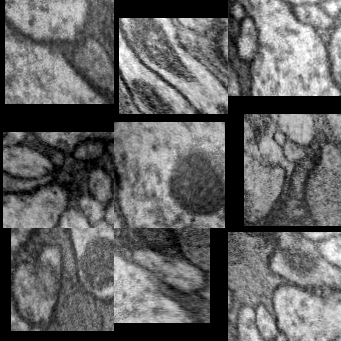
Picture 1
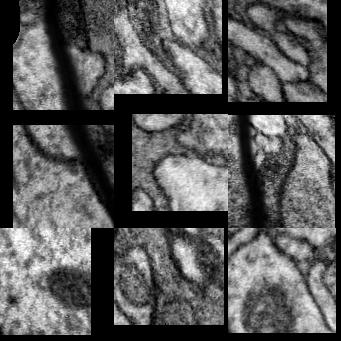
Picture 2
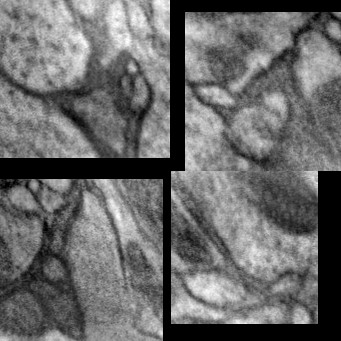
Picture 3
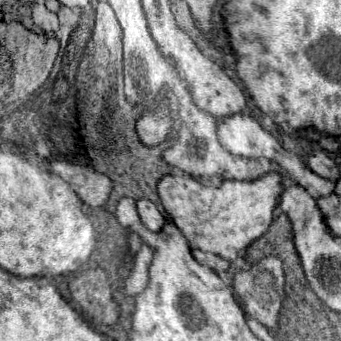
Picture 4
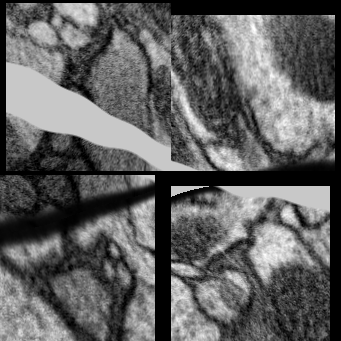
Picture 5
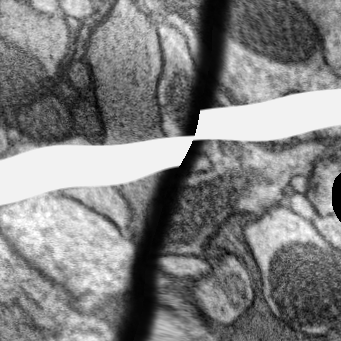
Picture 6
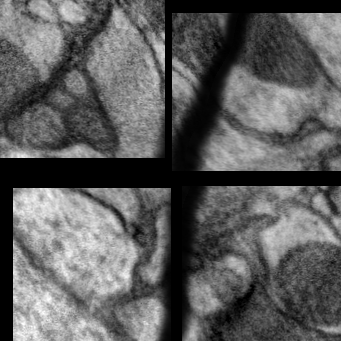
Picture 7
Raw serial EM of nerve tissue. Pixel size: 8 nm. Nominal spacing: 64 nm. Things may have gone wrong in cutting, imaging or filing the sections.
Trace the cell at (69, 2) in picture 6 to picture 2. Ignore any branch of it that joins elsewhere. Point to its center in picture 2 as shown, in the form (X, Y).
(270, 145)

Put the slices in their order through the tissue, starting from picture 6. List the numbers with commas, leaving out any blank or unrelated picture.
6, 7, 5, 3, 1, 4, 2

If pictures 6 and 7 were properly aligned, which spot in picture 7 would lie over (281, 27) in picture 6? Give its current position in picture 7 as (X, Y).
(276, 44)

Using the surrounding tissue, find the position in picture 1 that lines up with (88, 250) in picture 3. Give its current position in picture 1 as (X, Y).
(325, 192)

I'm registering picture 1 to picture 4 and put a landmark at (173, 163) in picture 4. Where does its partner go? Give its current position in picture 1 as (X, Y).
(286, 276)

